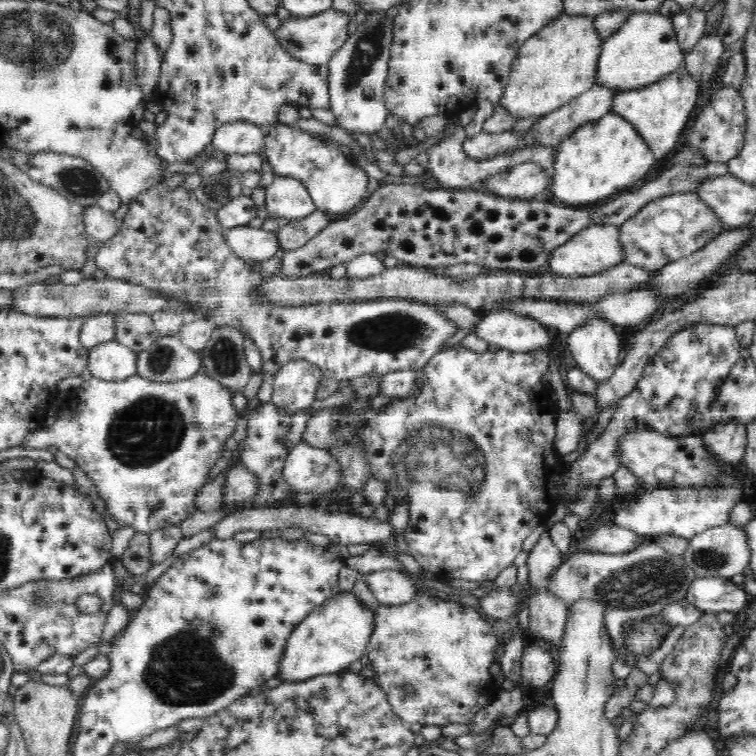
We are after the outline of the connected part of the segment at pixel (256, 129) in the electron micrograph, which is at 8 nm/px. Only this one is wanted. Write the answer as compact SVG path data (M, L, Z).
M234 121L220 125L212 135L212 146L225 155L260 154L266 134L260 126Z

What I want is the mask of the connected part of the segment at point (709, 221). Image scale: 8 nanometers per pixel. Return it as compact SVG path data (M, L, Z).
M692 191L664 195L644 204L619 226L619 243L628 264L656 270L702 249L722 232L724 226L719 217Z

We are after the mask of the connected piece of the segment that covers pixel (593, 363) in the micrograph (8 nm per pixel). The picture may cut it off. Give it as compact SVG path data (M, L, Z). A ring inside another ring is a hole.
M592 317L586 325L567 334L567 349L580 367L596 384L608 381L622 360L624 345L614 325Z

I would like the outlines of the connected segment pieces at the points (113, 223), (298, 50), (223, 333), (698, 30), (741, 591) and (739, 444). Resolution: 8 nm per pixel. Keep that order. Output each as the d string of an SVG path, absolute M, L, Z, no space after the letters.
M96 201L84 208L84 224L88 236L91 236L95 242L105 243L116 234L117 230L120 230L122 221L116 220L113 214L103 210Z
M330 8L324 13L312 17L294 17L284 19L278 29L274 30L276 41L280 48L301 62L308 65L320 66L327 64L331 56L346 42L350 16Z
M215 328L208 344L198 352L202 359L202 372L232 391L242 391L252 374L243 337L238 329Z
M690 8L690 10L680 10L678 14L674 14L671 18L674 33L676 33L676 41L680 42L682 53L691 52L700 38L704 36L706 15L702 10Z
M696 576L688 587L684 601L704 612L717 614L729 611L737 614L742 608L749 606L752 598L743 586L732 580L716 576Z
M734 420L714 425L700 433L700 438L712 456L726 463L741 462L748 444L746 425Z

